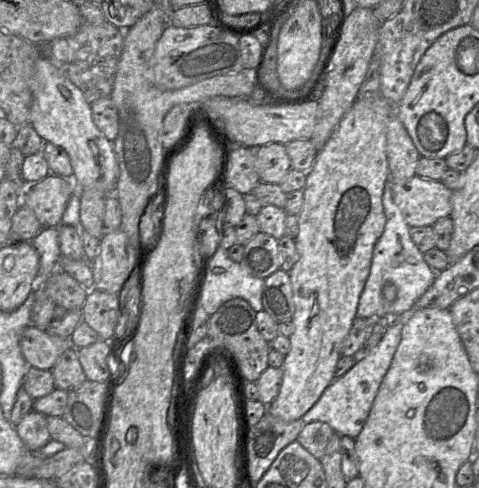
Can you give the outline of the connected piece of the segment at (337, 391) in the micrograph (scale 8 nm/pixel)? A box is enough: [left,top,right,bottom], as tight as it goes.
[300,320,404,439]

